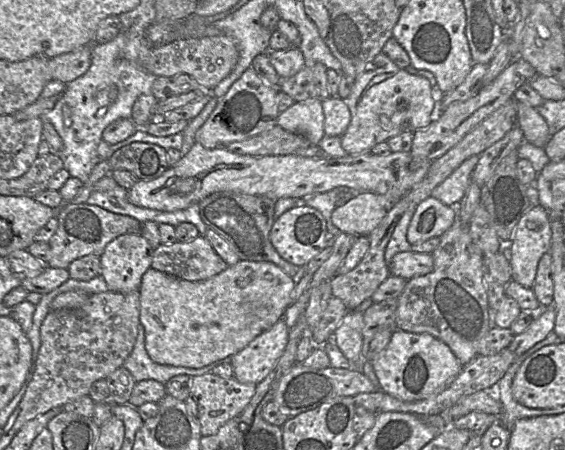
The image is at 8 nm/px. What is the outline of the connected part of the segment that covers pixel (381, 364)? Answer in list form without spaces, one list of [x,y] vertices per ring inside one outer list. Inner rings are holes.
[[[401,329],[392,333],[386,348],[373,356],[370,362],[379,381],[379,389],[405,402],[423,400],[442,391],[463,368],[443,341],[427,333]]]

